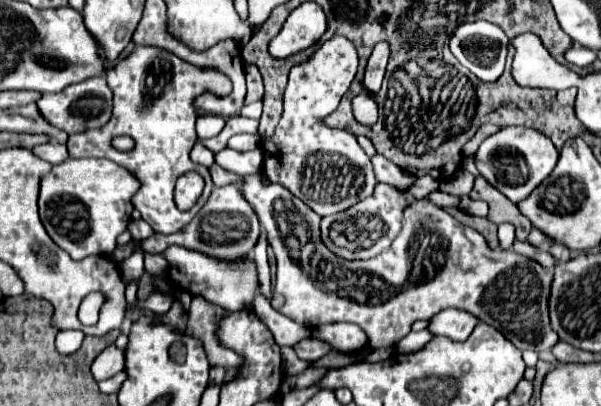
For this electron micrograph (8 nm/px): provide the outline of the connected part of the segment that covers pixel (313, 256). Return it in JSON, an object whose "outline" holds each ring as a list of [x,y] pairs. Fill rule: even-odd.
{"outline":[[[219,165],[209,167],[209,173],[217,187],[237,181],[243,183],[241,193],[245,201],[253,207],[263,229],[267,231],[267,241],[277,257],[277,283],[273,289],[271,305],[275,311],[287,315],[289,319],[305,327],[347,321],[359,325],[367,333],[371,349],[395,347],[411,331],[411,325],[415,321],[427,321],[435,313],[455,307],[495,327],[521,351],[525,349],[547,351],[559,341],[557,333],[549,325],[549,313],[547,313],[547,293],[551,285],[551,275],[545,273],[539,263],[523,255],[517,255],[513,251],[489,249],[483,235],[475,231],[469,231],[469,237],[465,237],[465,227],[459,225],[455,217],[445,213],[441,207],[431,205],[429,201],[417,201],[405,209],[403,229],[387,251],[383,251],[381,255],[369,261],[345,261],[341,257],[335,257],[321,243],[319,239],[321,217],[313,213],[307,205],[303,205],[303,201],[291,197],[291,193],[287,193],[281,185],[265,185],[259,173],[241,177],[233,171],[225,171]]]}

